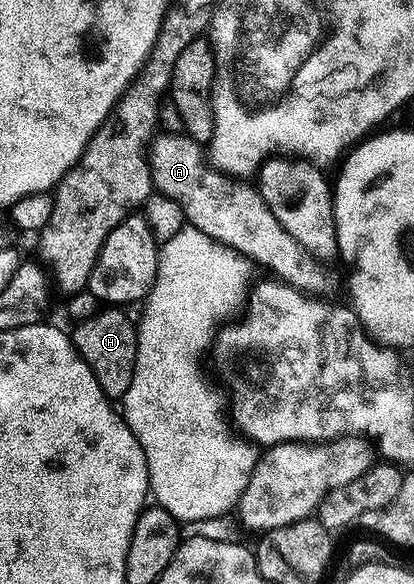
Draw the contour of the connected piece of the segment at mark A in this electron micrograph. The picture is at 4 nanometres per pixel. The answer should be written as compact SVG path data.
M161 132L153 136L146 150L155 192L174 199L182 207L184 219L198 231L210 235L224 245L237 249L246 259L252 257L273 269L286 285L309 295L324 295L328 289L328 273L323 264L312 257L274 219L270 207L262 199L259 188L245 180L229 177L206 163L202 147L184 133Z

